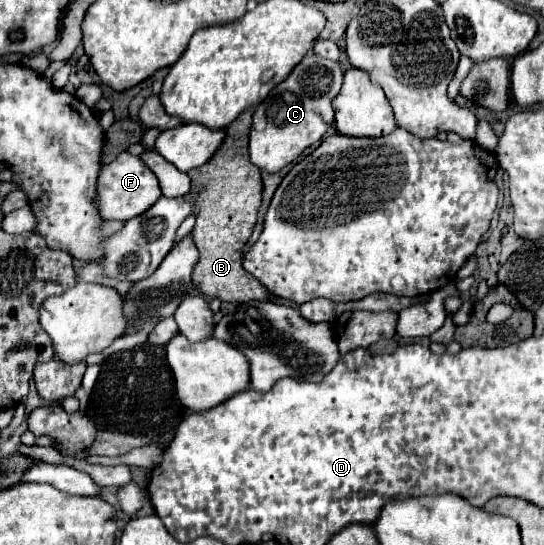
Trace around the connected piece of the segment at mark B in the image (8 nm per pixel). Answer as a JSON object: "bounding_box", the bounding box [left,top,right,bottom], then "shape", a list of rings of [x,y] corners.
{"bounding_box":[189,109,271,301],"shape":[[[247,109],[227,127],[227,137],[213,159],[205,165],[189,171],[191,189],[199,189],[195,201],[197,223],[193,227],[193,241],[199,249],[199,263],[193,271],[193,285],[205,297],[219,297],[221,301],[253,301],[271,299],[271,293],[253,275],[243,269],[243,247],[249,241],[257,211],[261,205],[261,171],[249,161],[249,131],[251,131],[251,111]]]}

